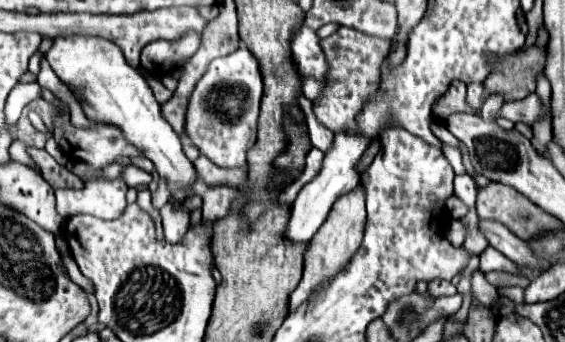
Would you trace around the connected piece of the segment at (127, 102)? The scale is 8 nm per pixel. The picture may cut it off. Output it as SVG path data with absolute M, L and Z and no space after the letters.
M70 35L70 37L58 37L54 39L52 49L46 53L46 59L50 63L50 67L54 69L54 73L70 87L78 89L82 93L82 109L86 113L86 117L92 123L106 123L112 127L118 127L124 135L124 139L134 145L146 159L150 159L158 171L158 175L162 179L166 179L168 191L170 191L170 199L168 203L182 203L184 199L188 199L188 187L196 181L196 169L194 165L188 161L188 157L182 151L182 143L180 137L176 135L176 131L170 127L170 123L162 117L160 111L160 103L154 99L154 93L150 89L150 85L146 83L146 79L140 75L140 71L132 69L122 51L118 49L116 43L102 39L102 37L86 37L86 35Z

